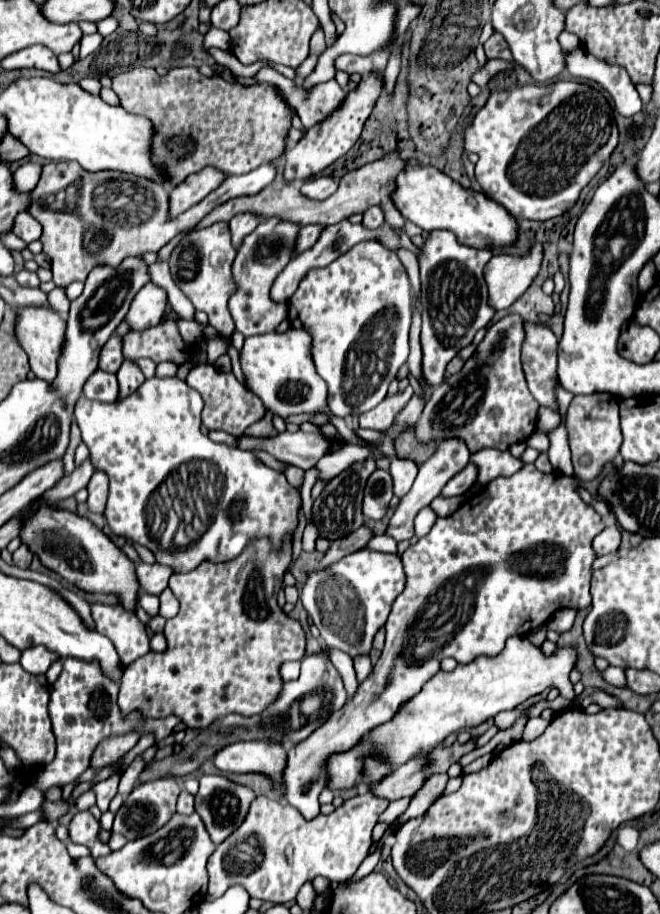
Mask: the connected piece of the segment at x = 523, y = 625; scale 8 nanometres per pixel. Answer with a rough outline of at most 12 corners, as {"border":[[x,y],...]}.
{"border":[[573,477],[493,479],[401,555],[377,665],[289,749],[317,817],[329,755],[445,657],[589,607],[601,515]]}

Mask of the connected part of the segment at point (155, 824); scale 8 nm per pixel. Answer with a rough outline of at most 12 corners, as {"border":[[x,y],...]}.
{"border":[[157,779],[133,787],[113,831],[137,839],[175,813],[179,785]]}

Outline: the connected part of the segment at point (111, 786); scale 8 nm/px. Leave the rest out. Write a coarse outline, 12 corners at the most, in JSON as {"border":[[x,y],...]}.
{"border":[[119,773],[93,787],[97,807],[107,811],[109,801],[117,795]]}

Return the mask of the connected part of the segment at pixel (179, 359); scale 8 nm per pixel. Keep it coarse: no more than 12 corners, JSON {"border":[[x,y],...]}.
{"border":[[173,321],[123,337],[127,359],[147,357],[177,367],[195,363],[199,349]]}

